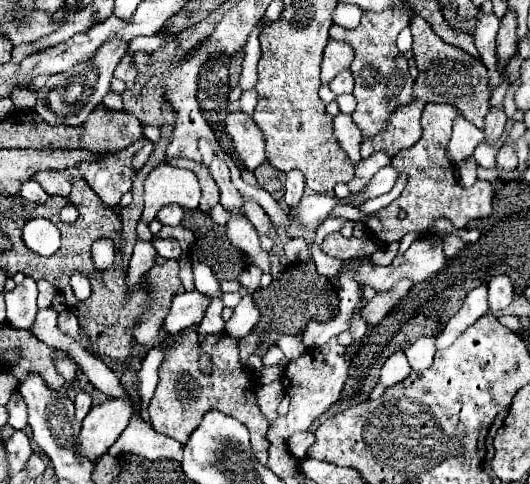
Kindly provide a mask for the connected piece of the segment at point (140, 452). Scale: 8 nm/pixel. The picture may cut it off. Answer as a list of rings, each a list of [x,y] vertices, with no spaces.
[[[138,414],[132,416],[128,428],[108,450],[108,454],[112,456],[118,456],[122,452],[132,452],[148,462],[156,462],[160,458],[172,458],[176,462],[182,462],[182,444],[170,440],[168,436],[158,436],[152,426],[146,424]]]

